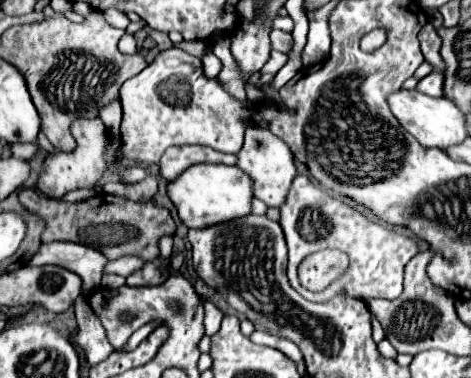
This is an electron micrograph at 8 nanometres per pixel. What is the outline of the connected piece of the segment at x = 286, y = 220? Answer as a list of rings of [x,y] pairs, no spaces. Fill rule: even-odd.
[[[297,176],[287,194],[287,202],[281,206],[281,228],[289,246],[289,266],[287,276],[295,288],[295,268],[307,256],[323,248],[337,248],[349,254],[347,274],[329,286],[321,294],[299,292],[309,302],[329,302],[331,298],[343,294],[349,298],[387,298],[393,300],[403,292],[403,268],[419,252],[419,242],[411,236],[395,232],[391,226],[377,224],[369,220],[363,212],[345,204],[343,200],[323,192],[319,182],[311,176]]]

